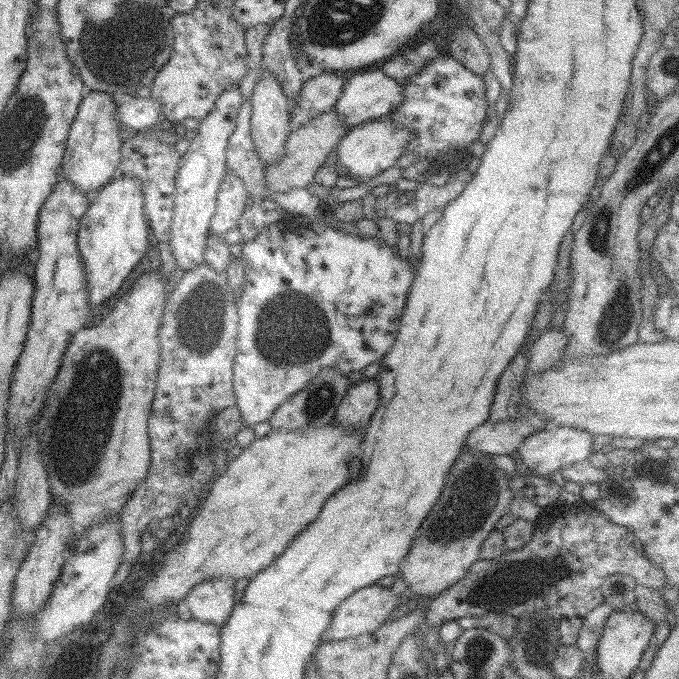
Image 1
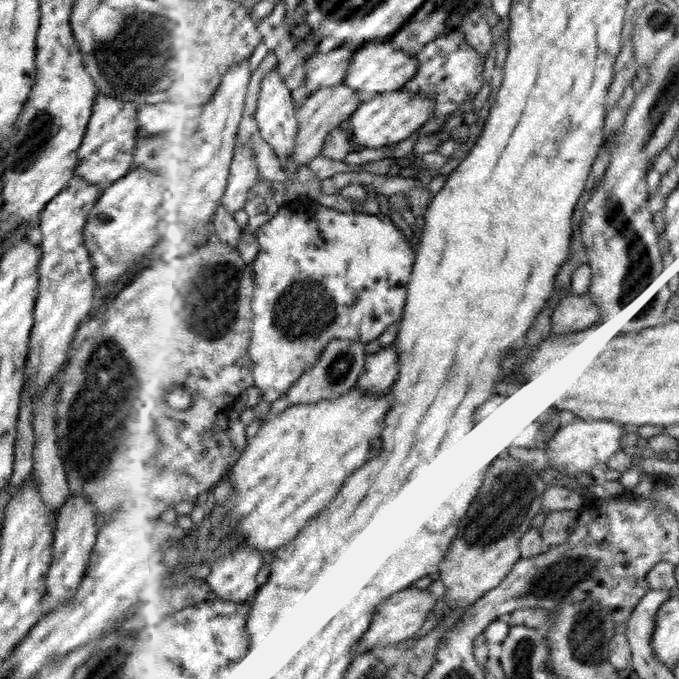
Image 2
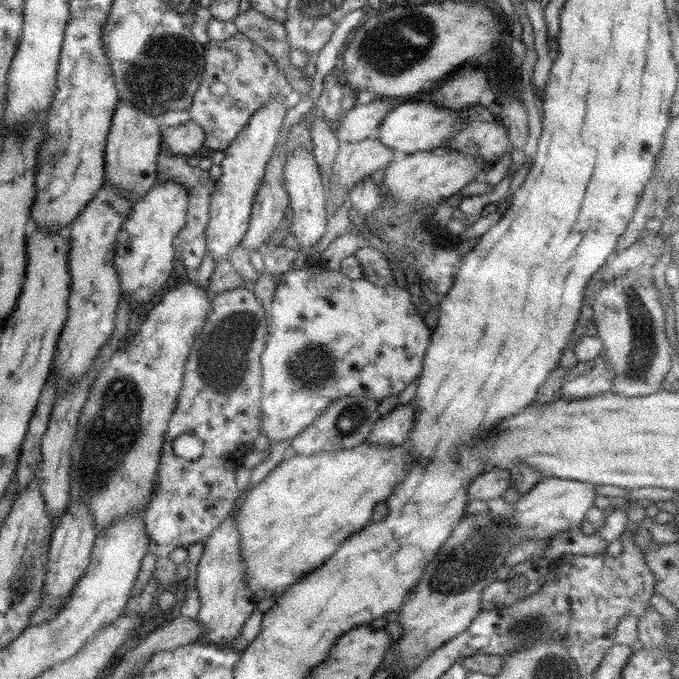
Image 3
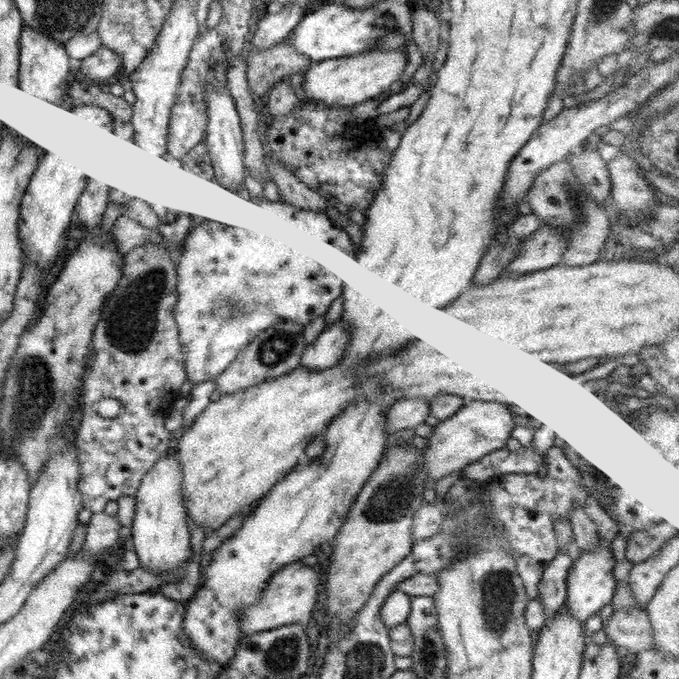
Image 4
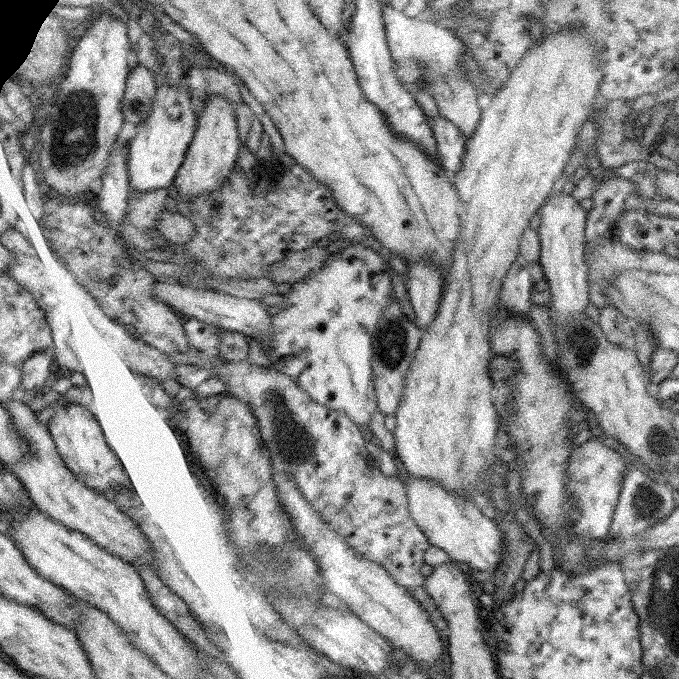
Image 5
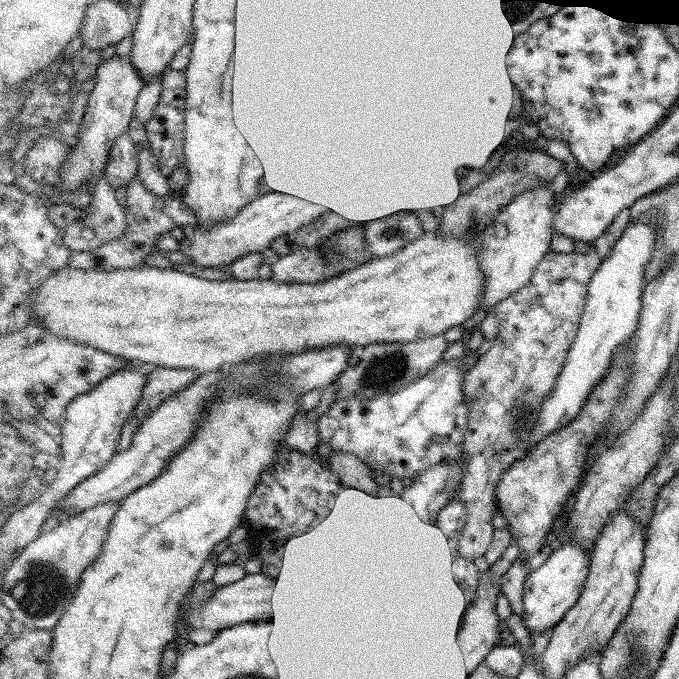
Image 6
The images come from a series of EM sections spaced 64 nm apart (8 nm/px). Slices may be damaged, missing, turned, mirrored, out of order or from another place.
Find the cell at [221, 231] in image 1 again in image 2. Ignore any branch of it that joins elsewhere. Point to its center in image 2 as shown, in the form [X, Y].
[243, 175]

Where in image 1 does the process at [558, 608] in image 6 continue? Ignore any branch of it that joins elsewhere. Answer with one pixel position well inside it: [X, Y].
[112, 235]

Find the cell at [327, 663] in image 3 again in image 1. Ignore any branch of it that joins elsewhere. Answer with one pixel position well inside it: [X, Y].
[363, 612]

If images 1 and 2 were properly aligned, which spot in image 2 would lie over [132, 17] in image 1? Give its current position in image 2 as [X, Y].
[142, 27]

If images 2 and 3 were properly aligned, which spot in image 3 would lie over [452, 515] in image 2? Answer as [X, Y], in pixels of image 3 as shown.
[423, 558]

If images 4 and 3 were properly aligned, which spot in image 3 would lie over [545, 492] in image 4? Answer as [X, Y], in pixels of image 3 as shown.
[613, 576]

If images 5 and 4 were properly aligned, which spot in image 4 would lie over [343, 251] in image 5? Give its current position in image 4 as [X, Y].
[334, 231]

